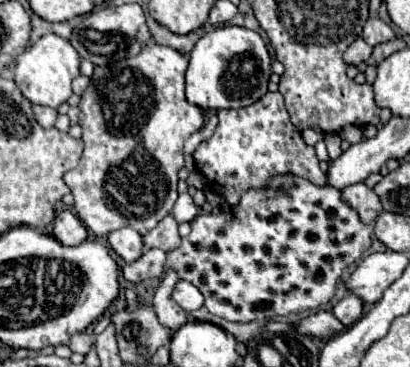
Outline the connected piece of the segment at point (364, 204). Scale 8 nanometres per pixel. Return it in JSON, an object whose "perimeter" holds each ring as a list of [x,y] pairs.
{"perimeter":[[[358,183],[358,185],[350,185],[342,191],[342,199],[346,203],[350,203],[360,219],[364,223],[372,223],[376,221],[376,217],[382,213],[382,203],[380,203],[380,197],[374,193],[372,187],[368,187],[366,183]]]}

